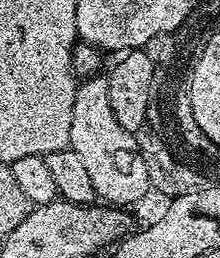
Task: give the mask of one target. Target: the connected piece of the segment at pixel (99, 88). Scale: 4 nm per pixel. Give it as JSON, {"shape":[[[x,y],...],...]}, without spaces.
{"shape":[[[87,76],[76,85],[69,136],[70,153],[79,157],[87,173],[87,182],[99,197],[96,199],[112,206],[131,208],[134,202],[141,201],[149,194],[151,181],[141,156],[141,148],[134,133],[121,128],[121,124],[117,124],[117,116],[113,116],[113,108],[109,108],[109,84],[106,77]]]}

